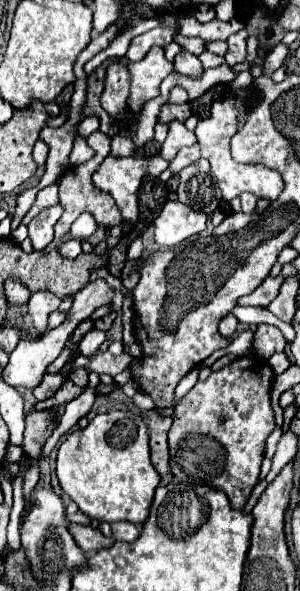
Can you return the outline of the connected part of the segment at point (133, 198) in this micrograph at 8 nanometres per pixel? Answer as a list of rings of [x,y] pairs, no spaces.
[[[109,154],[93,174],[93,184],[109,192],[115,198],[117,206],[121,208],[125,222],[135,226],[139,220],[137,192],[139,192],[141,180],[145,176],[159,176],[167,166],[169,162],[159,156],[121,158],[121,156]]]

